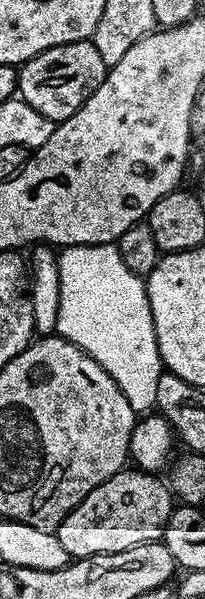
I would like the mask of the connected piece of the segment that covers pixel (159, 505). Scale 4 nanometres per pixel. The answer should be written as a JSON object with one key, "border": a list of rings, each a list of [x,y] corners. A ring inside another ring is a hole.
{"border":[[[123,469],[96,485],[64,517],[56,532],[60,545],[74,559],[88,559],[92,555],[120,553],[136,545],[159,542],[172,510],[172,494],[169,486],[158,478],[157,474],[141,469]]]}

